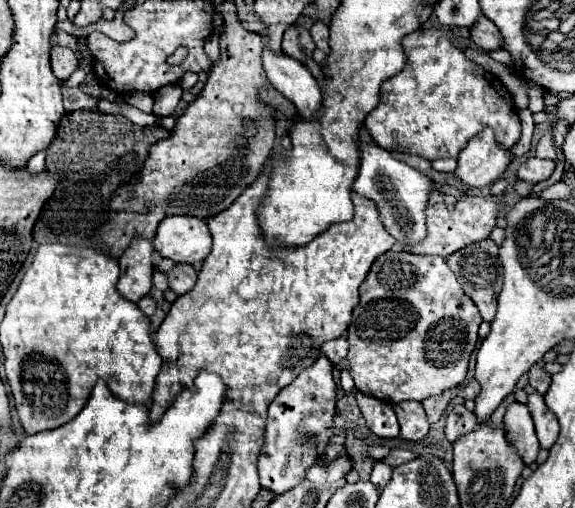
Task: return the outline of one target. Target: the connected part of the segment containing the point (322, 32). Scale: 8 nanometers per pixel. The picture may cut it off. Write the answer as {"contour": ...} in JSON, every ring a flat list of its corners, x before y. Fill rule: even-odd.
{"contour":[[317,21,313,27,311,27,311,37,313,37,313,41,315,41,315,45,321,49,321,51,325,51,325,53,329,53,329,27,325,25,325,23,321,23,321,21]]}

